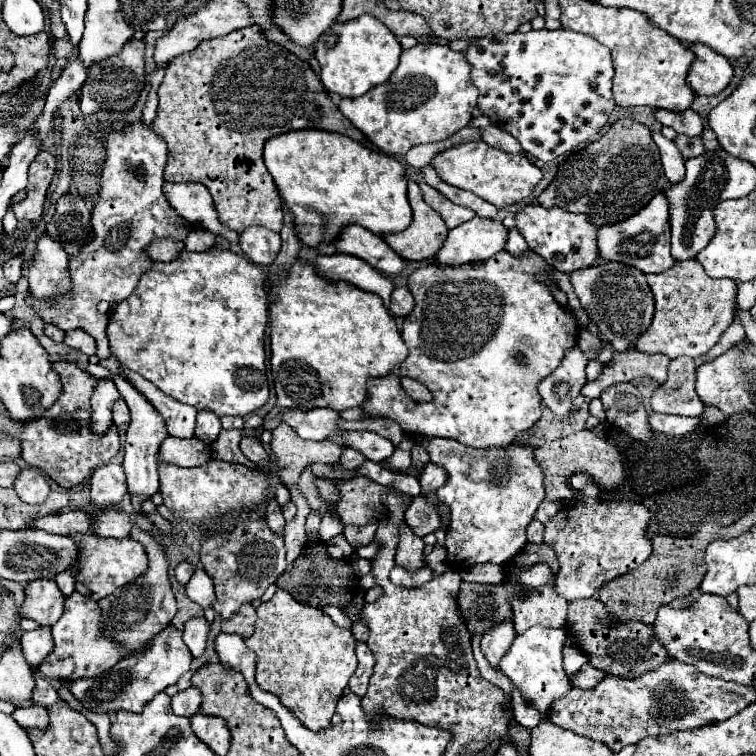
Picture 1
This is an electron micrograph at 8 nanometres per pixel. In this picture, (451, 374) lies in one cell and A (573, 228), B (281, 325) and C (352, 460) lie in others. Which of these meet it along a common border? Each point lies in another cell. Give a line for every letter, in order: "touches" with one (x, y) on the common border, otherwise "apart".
A: touches (540, 257)
B: touches (390, 371)
C: apart

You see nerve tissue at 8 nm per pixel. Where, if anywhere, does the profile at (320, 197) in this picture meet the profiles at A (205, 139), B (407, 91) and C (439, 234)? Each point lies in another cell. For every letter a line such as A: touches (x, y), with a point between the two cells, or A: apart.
A: touches (297, 130)
B: touches (383, 152)
C: touches (411, 209)

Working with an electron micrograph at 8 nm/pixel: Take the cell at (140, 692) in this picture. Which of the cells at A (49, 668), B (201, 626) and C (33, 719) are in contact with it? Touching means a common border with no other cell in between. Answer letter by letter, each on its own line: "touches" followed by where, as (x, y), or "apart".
A: touches (105, 671)
B: touches (185, 644)
C: apart

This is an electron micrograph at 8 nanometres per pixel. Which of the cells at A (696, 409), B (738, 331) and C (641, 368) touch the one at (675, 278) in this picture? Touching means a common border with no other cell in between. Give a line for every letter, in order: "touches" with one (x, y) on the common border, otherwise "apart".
A: touches (684, 355)
B: touches (717, 341)
C: touches (652, 354)

